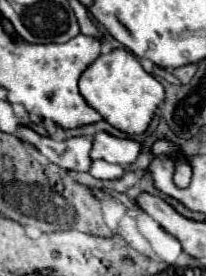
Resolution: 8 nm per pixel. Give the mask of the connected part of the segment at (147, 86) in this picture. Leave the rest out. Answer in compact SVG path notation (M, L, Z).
M116 48L90 64L80 78L80 94L84 96L86 104L94 108L108 124L130 136L144 134L156 108L164 102L162 84L152 74L144 72L138 58L126 48Z

